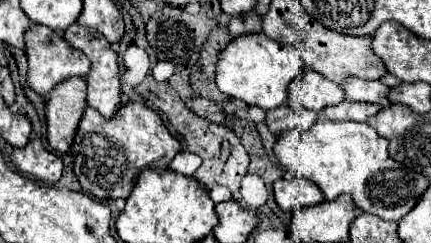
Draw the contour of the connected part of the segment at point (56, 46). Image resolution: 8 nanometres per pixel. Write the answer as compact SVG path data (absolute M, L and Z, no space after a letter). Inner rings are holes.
M31 25L25 31L25 55L29 61L29 69L27 69L27 85L37 91L39 95L47 95L57 83L79 75L85 77L89 73L89 59L83 55L83 51L69 47L69 43L57 35L55 31L51 31L49 27L43 25Z

